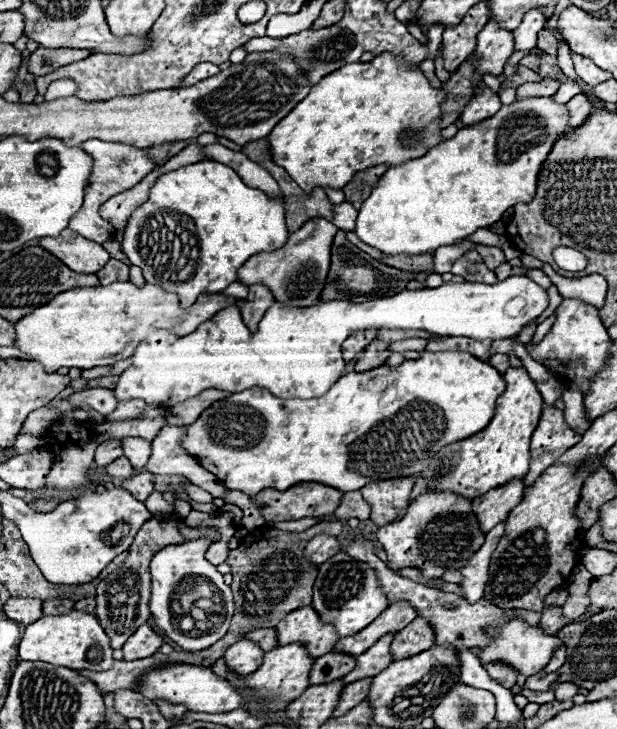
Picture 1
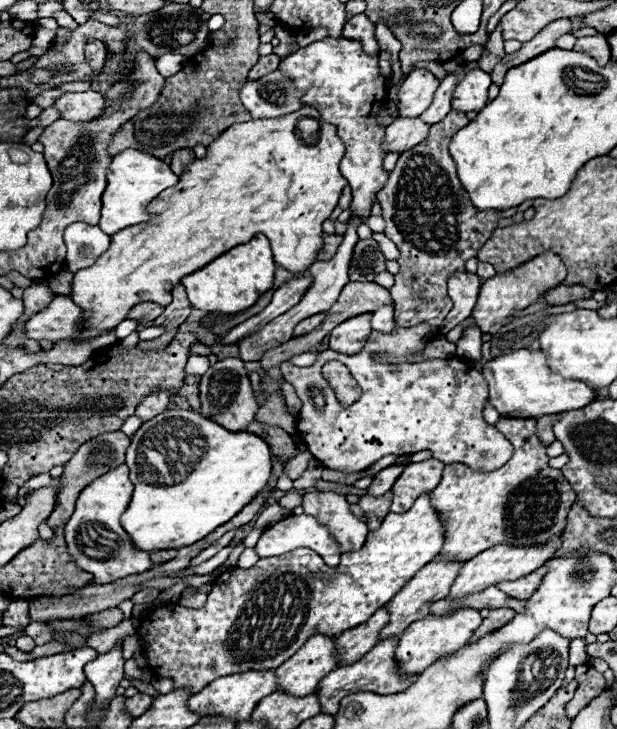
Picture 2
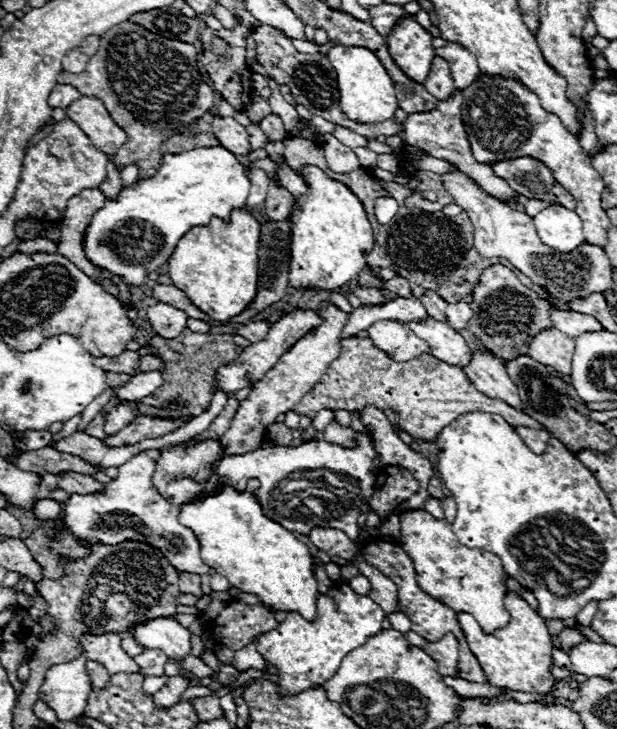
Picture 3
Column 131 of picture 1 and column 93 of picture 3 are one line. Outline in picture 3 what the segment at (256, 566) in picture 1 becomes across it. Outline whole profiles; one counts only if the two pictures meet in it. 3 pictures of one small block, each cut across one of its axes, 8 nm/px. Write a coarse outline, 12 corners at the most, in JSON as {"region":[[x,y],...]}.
{"region":[[88,660],[86,670],[94,688],[108,684],[110,674]]}

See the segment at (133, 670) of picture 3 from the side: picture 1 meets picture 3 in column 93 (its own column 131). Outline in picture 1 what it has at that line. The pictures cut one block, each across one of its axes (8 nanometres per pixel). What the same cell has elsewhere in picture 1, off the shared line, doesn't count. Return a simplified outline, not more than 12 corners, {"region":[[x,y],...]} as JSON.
{"region":[[144,622],[122,646],[124,660],[148,658],[164,644]]}

